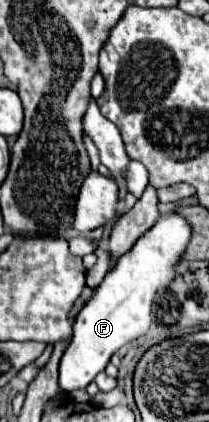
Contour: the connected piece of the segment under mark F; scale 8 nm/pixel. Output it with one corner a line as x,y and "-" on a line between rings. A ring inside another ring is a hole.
177,212
157,220
157,224
143,234
133,250
125,254
117,266
107,272
103,282
95,288
93,298
79,312
73,326
73,340
59,364
59,388
73,392
85,388
93,378
105,370
109,358
129,340
149,330
149,312
157,290
167,288
175,278
175,266
185,252
191,238
191,226

